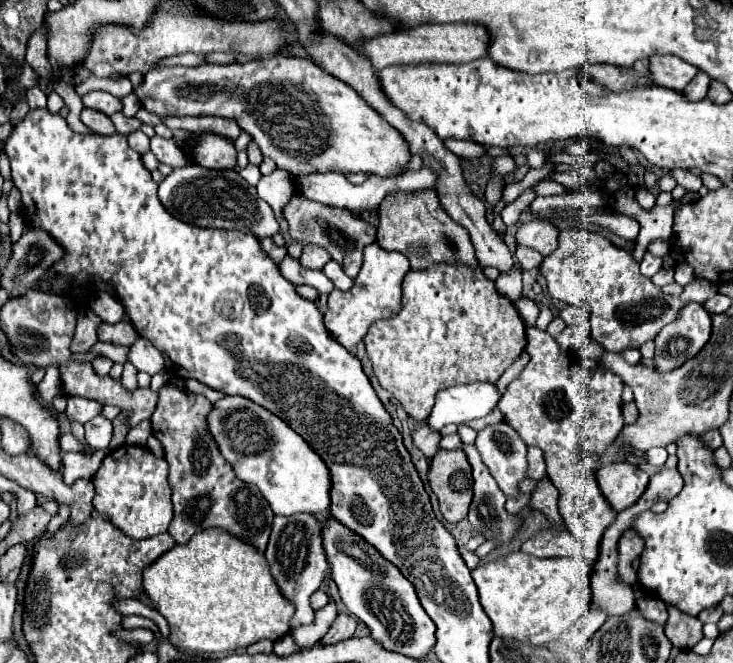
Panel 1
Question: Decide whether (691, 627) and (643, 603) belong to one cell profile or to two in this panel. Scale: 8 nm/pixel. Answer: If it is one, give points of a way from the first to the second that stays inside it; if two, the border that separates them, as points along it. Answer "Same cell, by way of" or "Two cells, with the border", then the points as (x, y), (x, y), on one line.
Two cells, with the border (664, 626), (666, 624), (666, 621), (668, 620), (669, 609), (667, 608), (667, 606)

